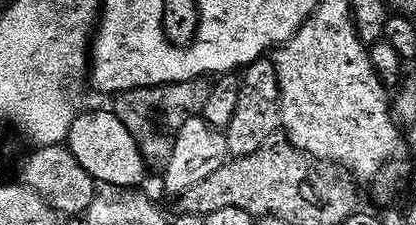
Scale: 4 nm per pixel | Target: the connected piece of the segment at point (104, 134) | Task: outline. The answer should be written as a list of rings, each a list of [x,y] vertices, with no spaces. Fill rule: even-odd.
[[[80,112],[72,125],[69,148],[77,163],[81,163],[81,167],[85,167],[96,182],[119,185],[115,187],[135,187],[143,177],[145,162],[135,137],[129,135],[127,128],[115,118],[114,112]]]

